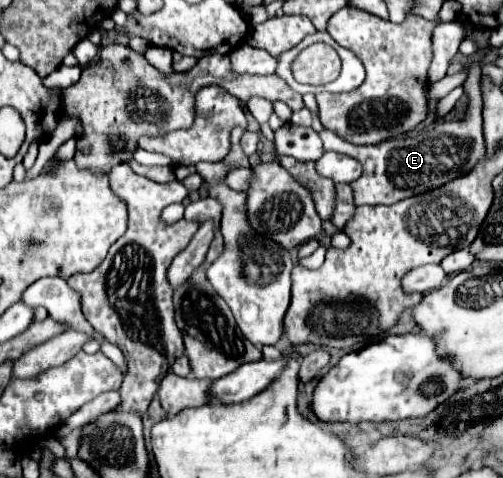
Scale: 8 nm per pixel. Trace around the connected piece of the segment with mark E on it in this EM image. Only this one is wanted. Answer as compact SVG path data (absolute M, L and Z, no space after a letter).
M472 65L468 79L464 83L464 93L468 95L468 109L462 119L444 121L434 129L420 131L414 135L406 135L400 139L390 139L375 145L350 145L342 141L336 133L320 131L325 151L334 151L350 155L362 161L364 173L358 181L350 183L354 189L356 205L394 205L402 199L438 189L456 177L468 175L480 161L486 157L484 135L482 135L482 93L480 93L480 79L482 69L480 65Z

